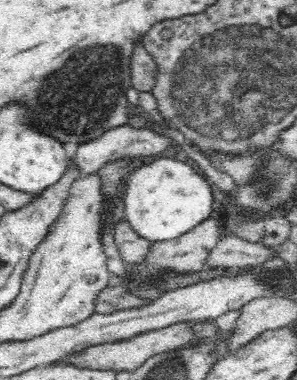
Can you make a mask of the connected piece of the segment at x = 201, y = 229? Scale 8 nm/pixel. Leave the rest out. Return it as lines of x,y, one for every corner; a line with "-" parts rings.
208,218
204,220
197,227
192,228
192,230
185,232
184,235
173,238
172,240
162,240
152,244
152,250
146,258
144,264
138,264
127,268
127,274
129,276
139,276
141,281
139,283
132,283
127,289
136,296
141,296
142,298
154,298
157,299
161,294
160,291
156,291
148,278
158,274
162,268
167,268
167,270
178,270
179,272
198,272
206,268
206,260
210,256
210,251
213,251
219,244
222,232
220,232
220,222
214,220
214,218

